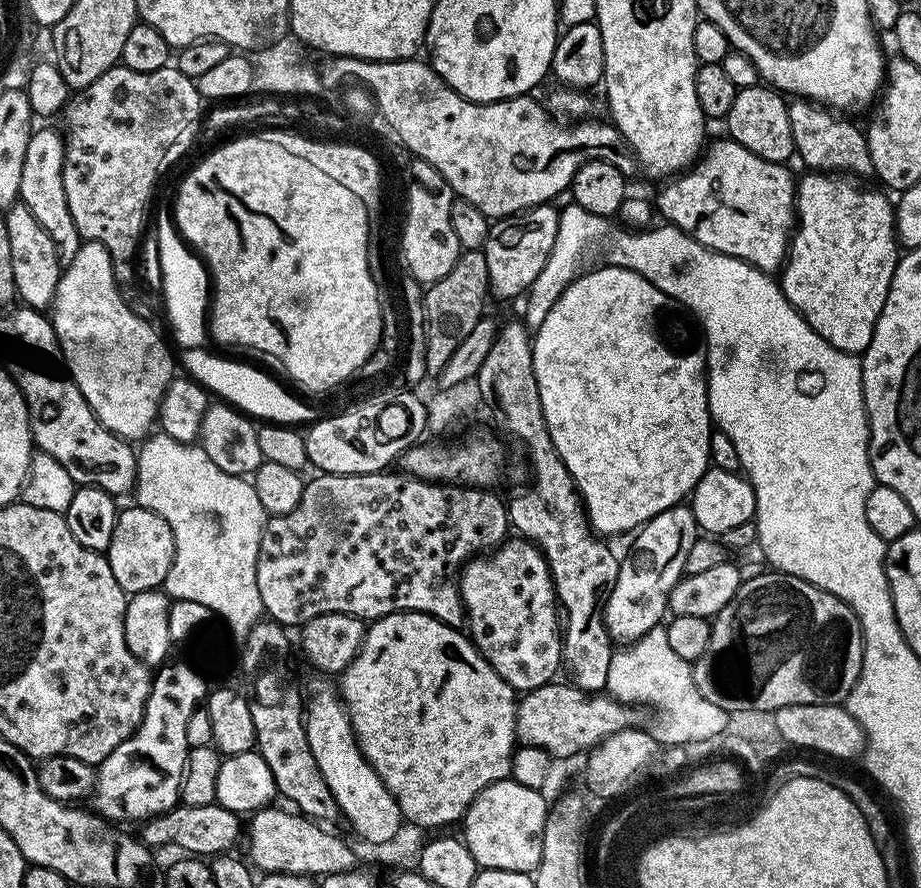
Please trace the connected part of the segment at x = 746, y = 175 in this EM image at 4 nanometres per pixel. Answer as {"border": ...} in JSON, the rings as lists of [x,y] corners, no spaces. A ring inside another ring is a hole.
{"border":[[[723,139],[724,140],[716,140],[713,142],[713,144],[711,141],[711,143],[707,145],[702,159],[691,170],[685,170],[679,173],[679,175],[677,175],[675,178],[669,179],[667,183],[665,183],[668,185],[661,190],[660,197],[658,197],[657,200],[655,198],[655,207],[658,209],[659,215],[660,212],[662,215],[664,215],[663,219],[667,221],[667,223],[674,225],[675,228],[682,229],[687,236],[695,236],[696,241],[704,248],[710,249],[711,252],[721,252],[727,256],[733,256],[739,260],[745,260],[747,264],[752,264],[755,268],[761,268],[762,271],[769,274],[775,273],[777,269],[783,265],[787,257],[788,245],[792,239],[792,233],[798,219],[796,215],[797,177],[795,175],[792,177],[792,172],[790,169],[788,169],[788,166],[785,166],[784,164],[775,164],[766,158],[758,158],[758,154],[754,154],[750,150],[746,150],[746,146],[742,146],[734,139]]]}

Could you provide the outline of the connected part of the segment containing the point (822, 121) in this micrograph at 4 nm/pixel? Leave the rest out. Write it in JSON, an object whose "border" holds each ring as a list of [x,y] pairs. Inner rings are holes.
{"border":[[[796,98],[789,103],[790,134],[794,134],[795,155],[805,164],[805,169],[825,174],[847,174],[852,178],[873,175],[868,138],[851,124],[849,117],[837,114],[827,106]]]}

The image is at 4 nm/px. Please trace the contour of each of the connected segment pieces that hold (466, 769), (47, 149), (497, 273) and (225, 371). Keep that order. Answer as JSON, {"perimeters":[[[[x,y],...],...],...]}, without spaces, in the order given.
{"perimeters":[[[[391,612],[385,616],[379,616],[367,625],[360,649],[357,650],[351,662],[345,666],[344,671],[339,673],[338,680],[340,680],[338,695],[344,702],[345,710],[348,711],[356,745],[362,750],[370,766],[374,766],[378,778],[382,778],[390,794],[396,798],[400,807],[400,815],[407,823],[409,820],[410,823],[417,824],[420,828],[436,828],[450,823],[451,820],[459,821],[482,789],[499,780],[509,779],[512,771],[512,753],[518,744],[516,738],[518,696],[512,687],[489,666],[480,649],[459,627],[443,624],[424,612]]],[[[37,127],[30,138],[30,146],[26,146],[26,162],[22,166],[22,186],[19,203],[25,204],[38,218],[42,230],[50,234],[56,243],[56,251],[60,254],[61,265],[69,264],[78,254],[82,243],[80,231],[74,226],[74,218],[70,218],[70,210],[66,206],[66,190],[62,182],[64,173],[64,137],[52,128]]],[[[551,203],[539,204],[524,212],[517,212],[515,216],[497,219],[489,227],[482,251],[486,258],[488,287],[493,297],[523,297],[532,287],[534,278],[542,274],[542,266],[546,266],[546,258],[550,258],[550,250],[554,250],[559,217],[559,208]]],[[[202,354],[198,360],[190,360],[186,364],[187,373],[199,381],[204,388],[211,391],[213,395],[218,394],[219,399],[232,405],[235,409],[242,411],[245,415],[258,420],[287,424],[289,426],[299,425],[298,422],[313,421],[316,414],[313,410],[294,395],[290,394],[280,383],[271,378],[270,375],[242,362],[226,360],[212,354]]]]}

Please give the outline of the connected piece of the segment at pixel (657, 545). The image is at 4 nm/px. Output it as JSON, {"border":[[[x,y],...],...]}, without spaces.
{"border":[[[691,507],[667,508],[659,512],[657,516],[649,518],[645,524],[641,524],[632,538],[632,553],[621,559],[618,582],[614,582],[614,590],[610,590],[610,598],[604,607],[606,630],[613,641],[620,646],[627,646],[632,641],[639,640],[640,637],[645,636],[649,630],[657,627],[665,619],[668,612],[668,594],[684,576],[686,554],[690,554],[690,546],[694,546],[694,542],[698,539],[696,519]]]}

